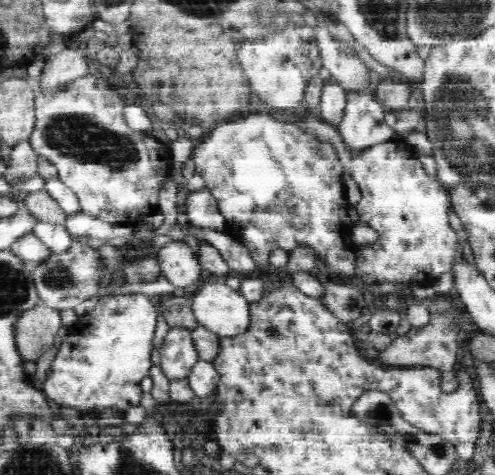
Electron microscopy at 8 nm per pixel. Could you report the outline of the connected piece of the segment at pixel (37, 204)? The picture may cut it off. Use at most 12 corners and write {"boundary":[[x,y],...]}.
{"boundary":[[44,189],[20,202],[39,222],[65,225],[68,218]]}

